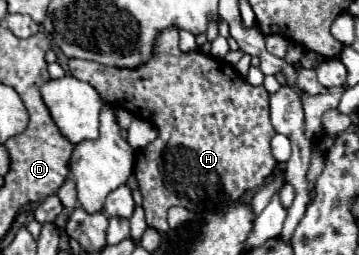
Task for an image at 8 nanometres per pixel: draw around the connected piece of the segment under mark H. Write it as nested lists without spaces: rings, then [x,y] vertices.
[[[164,28],[156,38],[152,58],[136,68],[104,66],[78,58],[70,58],[68,66],[72,76],[92,84],[106,104],[114,108],[122,106],[124,110],[130,110],[132,116],[148,120],[158,128],[158,138],[136,152],[134,176],[138,178],[138,188],[144,198],[142,208],[146,210],[146,222],[160,234],[166,234],[168,230],[166,214],[170,206],[184,206],[196,212],[200,210],[198,202],[210,192],[230,192],[230,200],[238,200],[246,190],[262,186],[276,170],[278,162],[270,152],[270,140],[276,130],[270,122],[270,94],[266,88],[250,86],[226,60],[218,60],[200,50],[182,52],[178,48],[178,28]]]

